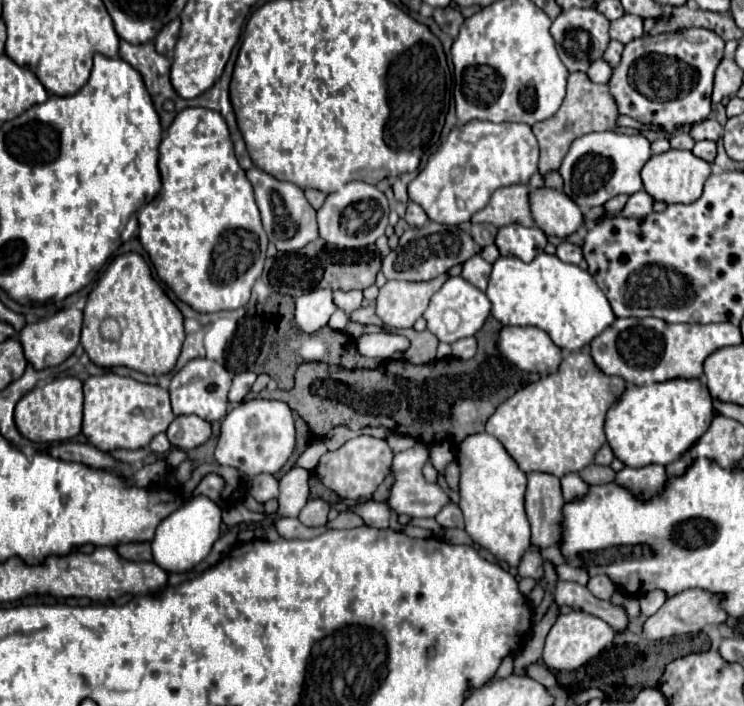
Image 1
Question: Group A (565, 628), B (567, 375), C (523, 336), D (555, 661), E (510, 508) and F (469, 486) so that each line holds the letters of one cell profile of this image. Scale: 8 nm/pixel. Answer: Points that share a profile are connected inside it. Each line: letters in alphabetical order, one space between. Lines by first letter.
A D
B
C
E F

